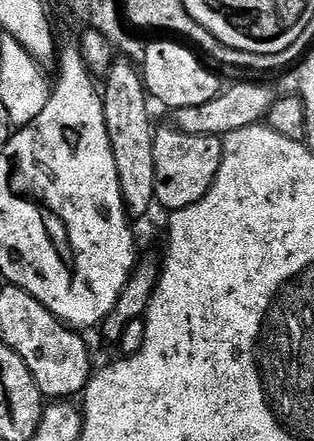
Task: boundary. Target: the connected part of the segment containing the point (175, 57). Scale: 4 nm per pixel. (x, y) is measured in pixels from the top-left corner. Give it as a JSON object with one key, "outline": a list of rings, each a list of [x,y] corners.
{"outline":[[[176,39],[164,40],[168,41],[148,41],[144,45],[146,61],[142,64],[142,78],[147,96],[153,102],[161,101],[169,111],[210,103],[210,99],[222,92],[219,79],[195,57],[197,54],[187,44]]]}

